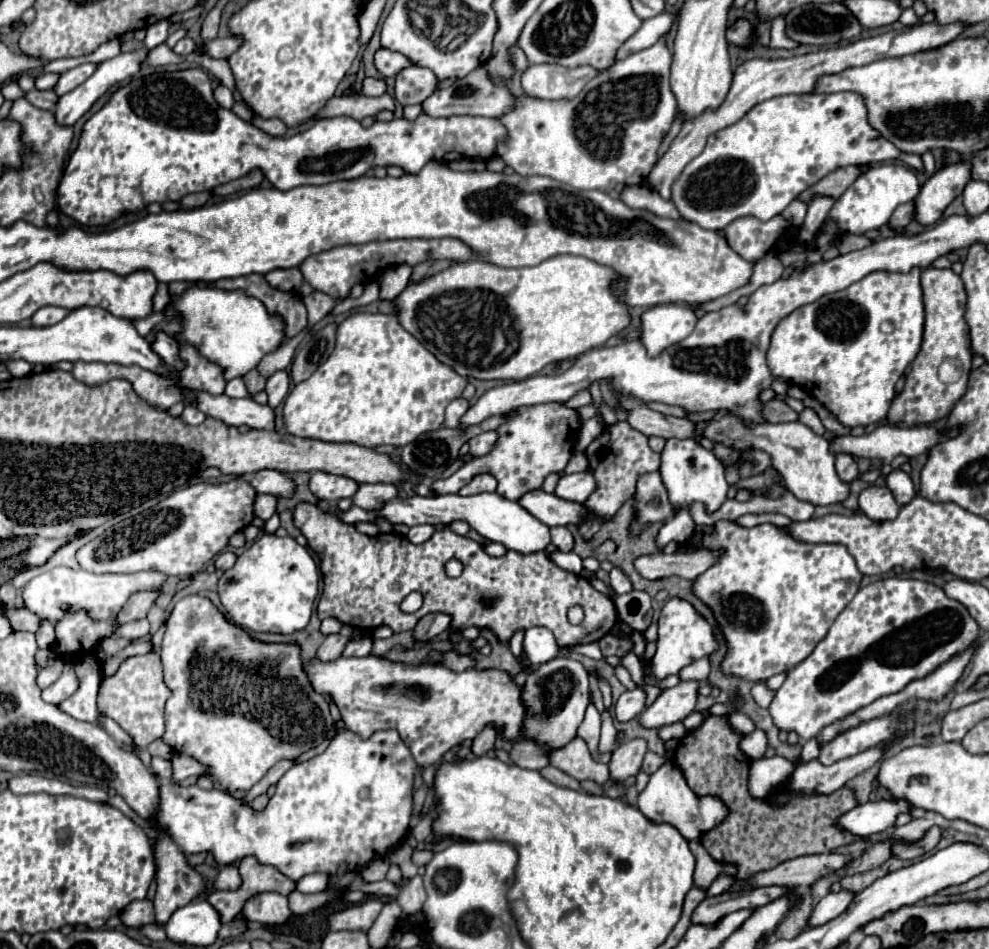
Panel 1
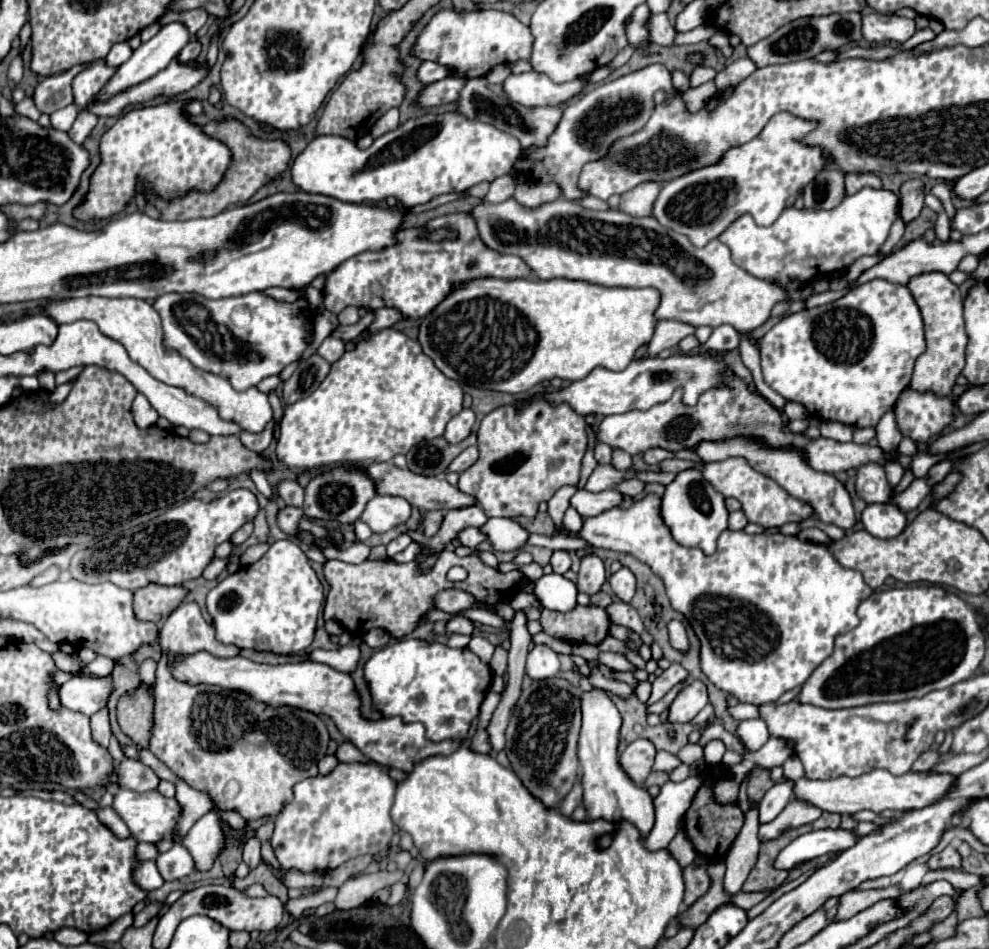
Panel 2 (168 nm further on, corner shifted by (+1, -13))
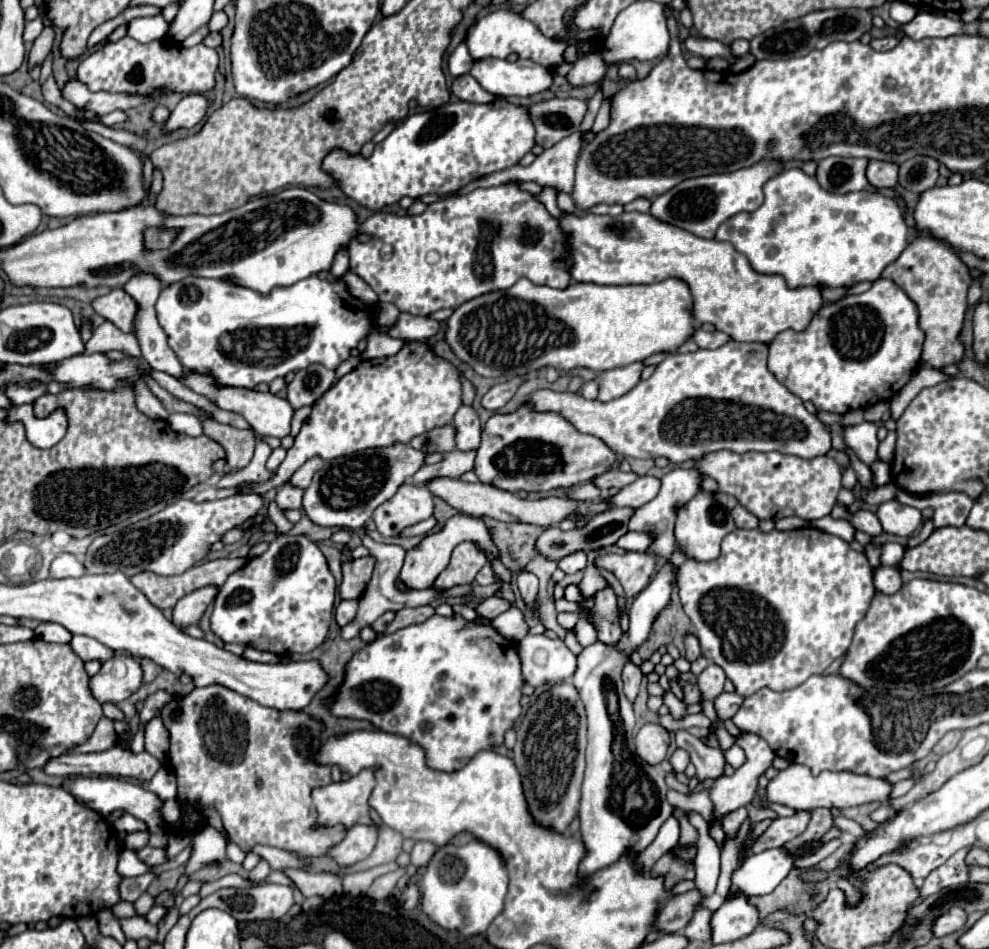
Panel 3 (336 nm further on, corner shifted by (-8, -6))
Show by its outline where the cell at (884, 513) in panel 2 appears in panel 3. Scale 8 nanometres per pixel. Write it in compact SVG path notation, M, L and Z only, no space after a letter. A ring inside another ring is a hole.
M897 499L881 503L877 509L877 517L879 517L885 533L903 535L903 537L907 537L915 529L919 529L919 525L923 521L921 511L917 511L915 507L903 505Z

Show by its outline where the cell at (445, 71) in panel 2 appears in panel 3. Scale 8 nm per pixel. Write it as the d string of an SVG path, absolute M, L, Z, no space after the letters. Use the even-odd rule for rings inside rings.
M461 43L461 45L451 53L451 57L449 57L447 63L449 63L449 73L451 73L453 77L459 77L459 75L471 71L473 59L471 59L465 43Z

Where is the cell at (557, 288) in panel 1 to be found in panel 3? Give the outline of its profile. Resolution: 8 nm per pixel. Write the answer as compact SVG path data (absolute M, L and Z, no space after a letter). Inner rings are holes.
M519 279L505 291L491 291L459 305L447 319L445 343L461 363L483 377L523 377L545 367L555 367L557 371L587 367L599 373L625 367L659 351L675 351L691 337L691 331L691 293L681 279L665 279L651 285L571 283L565 289Z

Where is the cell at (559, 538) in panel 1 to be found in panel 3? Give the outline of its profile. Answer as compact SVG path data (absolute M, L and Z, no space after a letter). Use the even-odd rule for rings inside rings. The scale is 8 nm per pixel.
M583 551L569 553L559 561L559 569L563 569L565 573L575 573L579 569L585 569L585 565L587 565L587 559L585 559Z

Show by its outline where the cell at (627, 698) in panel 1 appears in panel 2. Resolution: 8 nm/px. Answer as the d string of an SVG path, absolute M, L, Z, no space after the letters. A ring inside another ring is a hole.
M678 662L670 664L670 668L668 668L666 672L662 672L662 674L654 680L654 684L652 684L652 696L650 696L650 700L648 700L646 704L654 704L654 702L658 702L660 698L664 698L666 692L668 692L672 686L676 686L678 682L682 682L684 678L688 678L688 670L684 670L684 666L678 664Z

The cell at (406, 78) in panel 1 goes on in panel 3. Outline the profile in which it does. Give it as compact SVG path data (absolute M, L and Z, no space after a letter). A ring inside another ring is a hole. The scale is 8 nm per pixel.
M471 73L455 77L451 85L451 93L461 101L471 101L471 103L489 103L495 99L495 95L487 93Z

